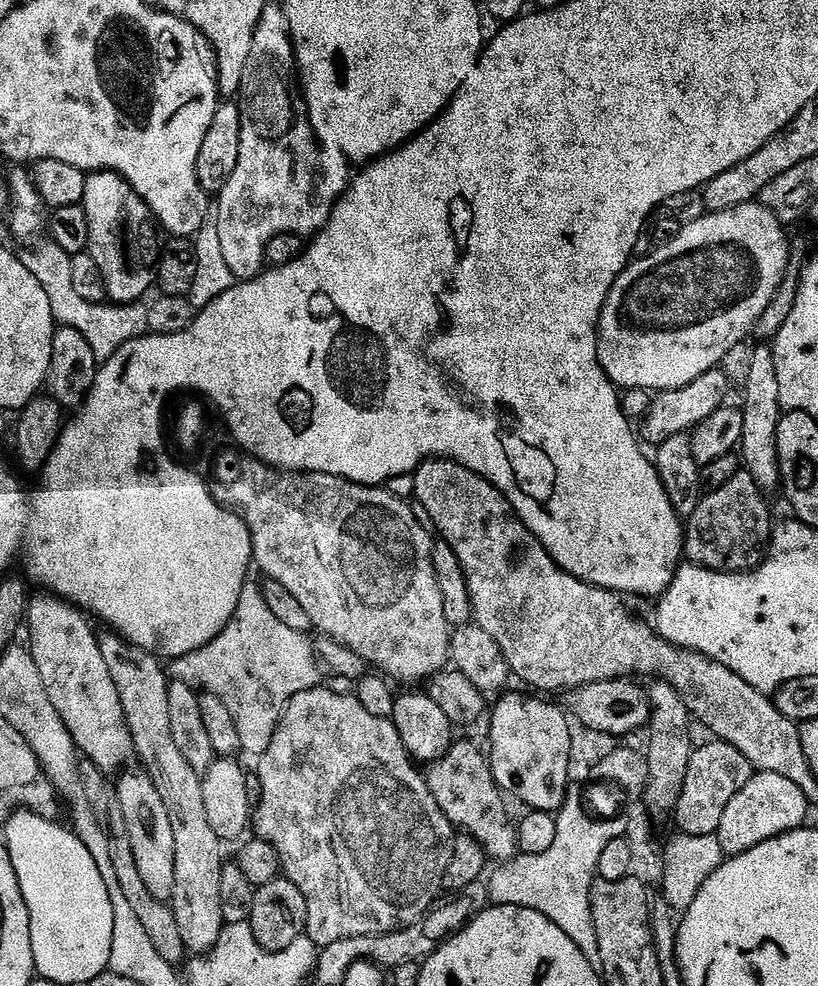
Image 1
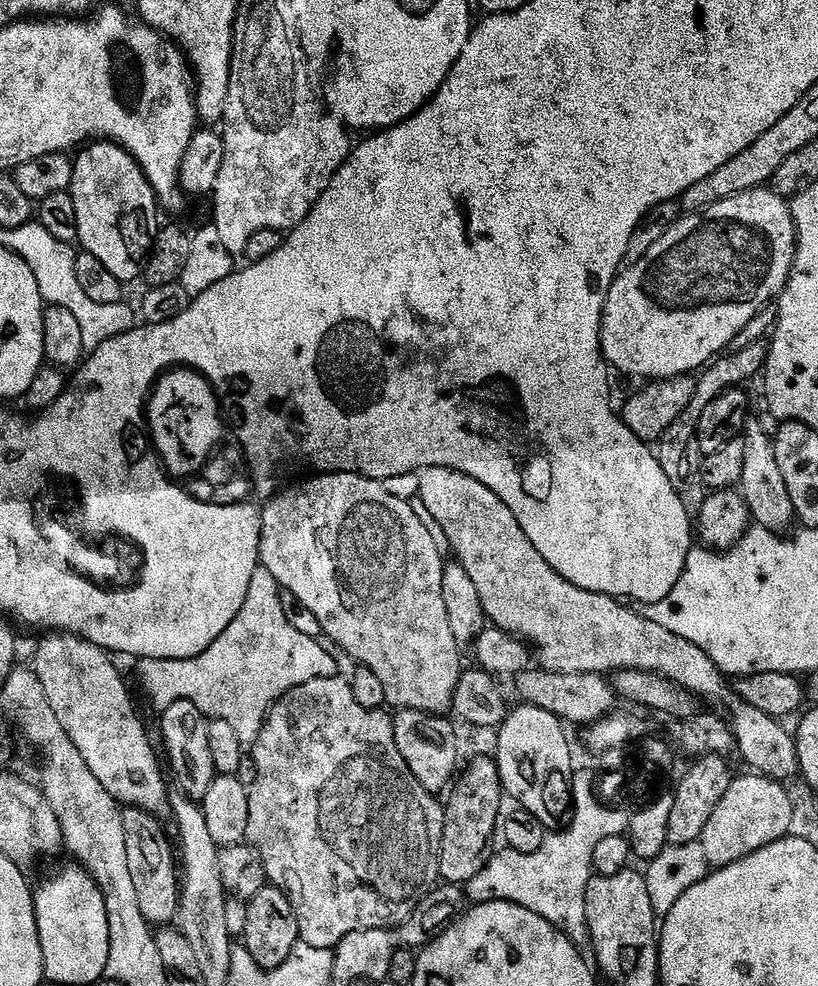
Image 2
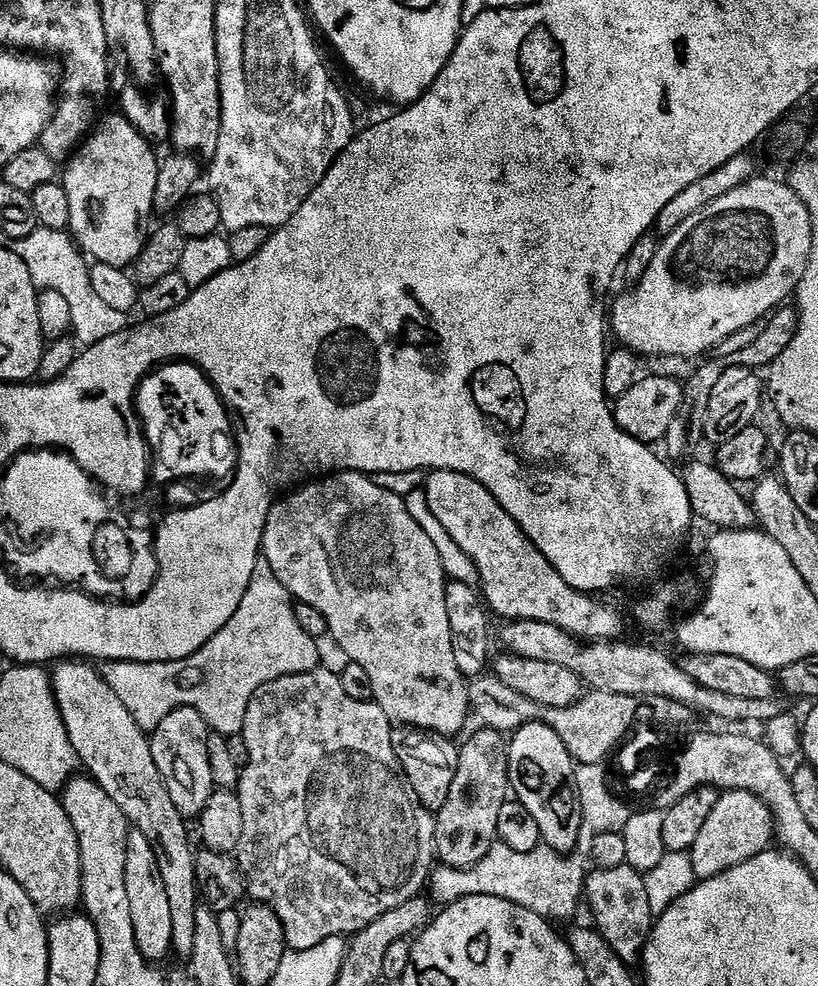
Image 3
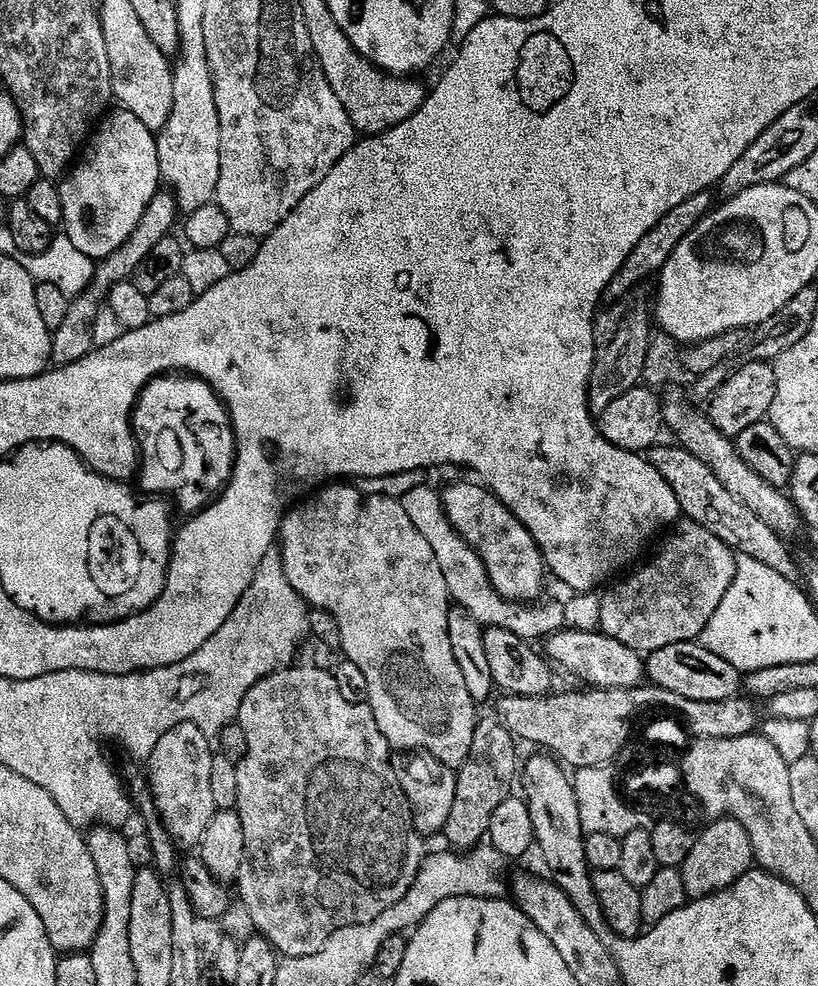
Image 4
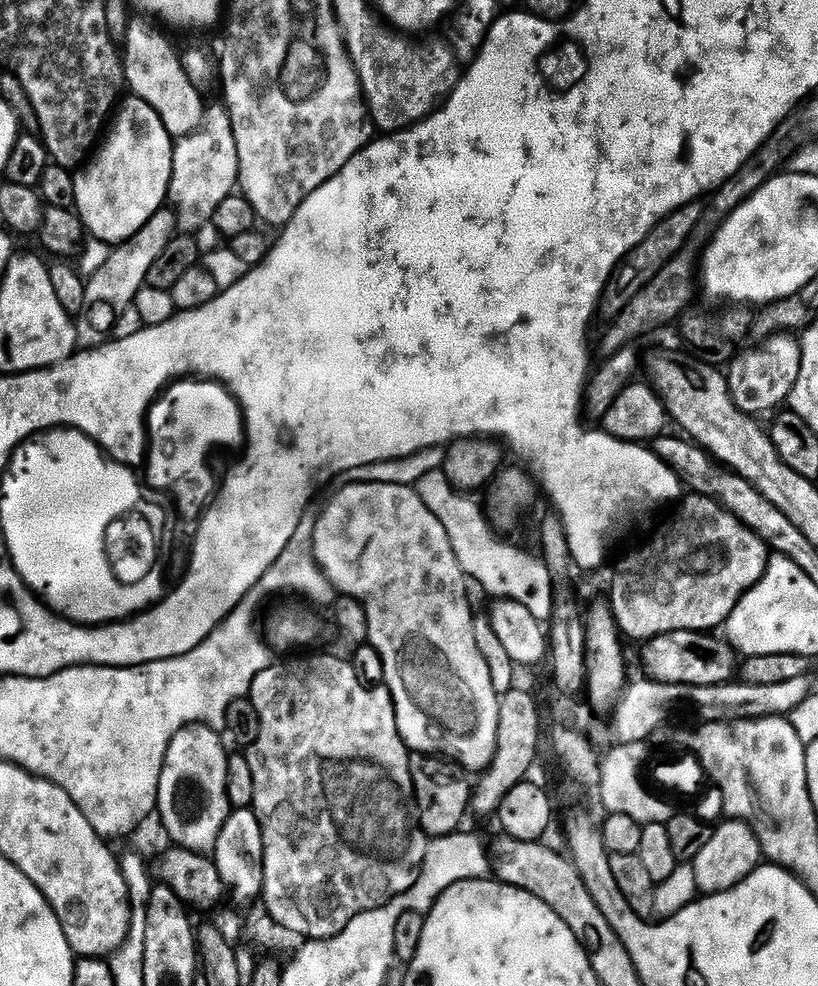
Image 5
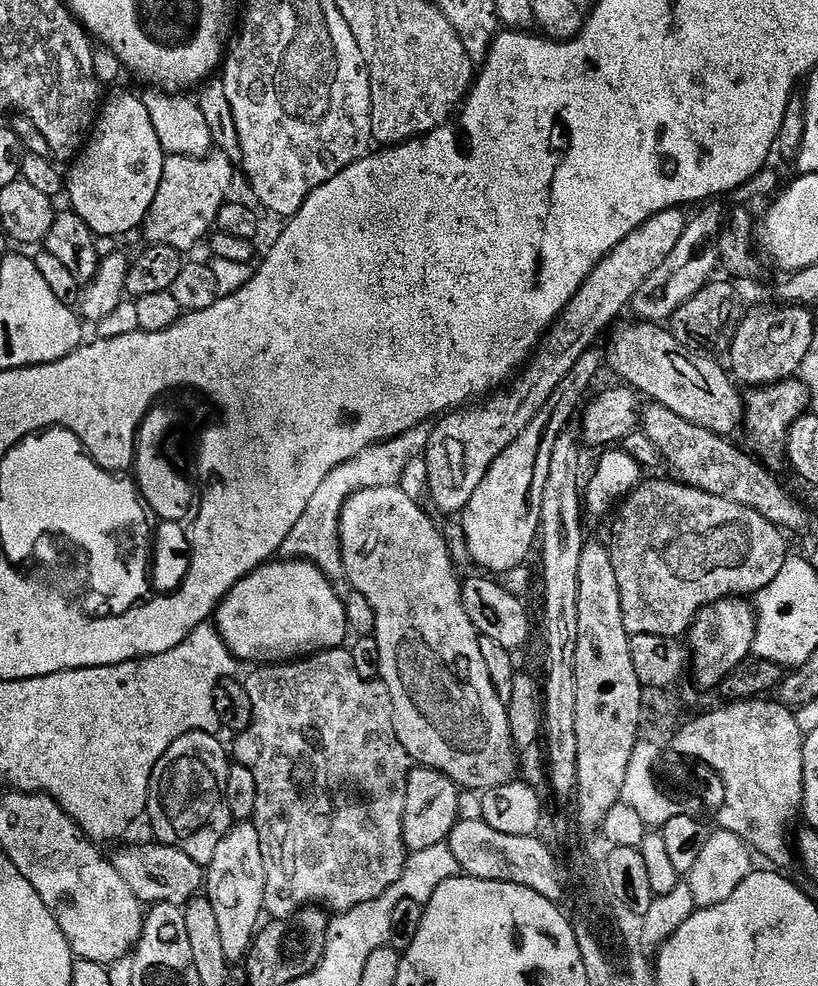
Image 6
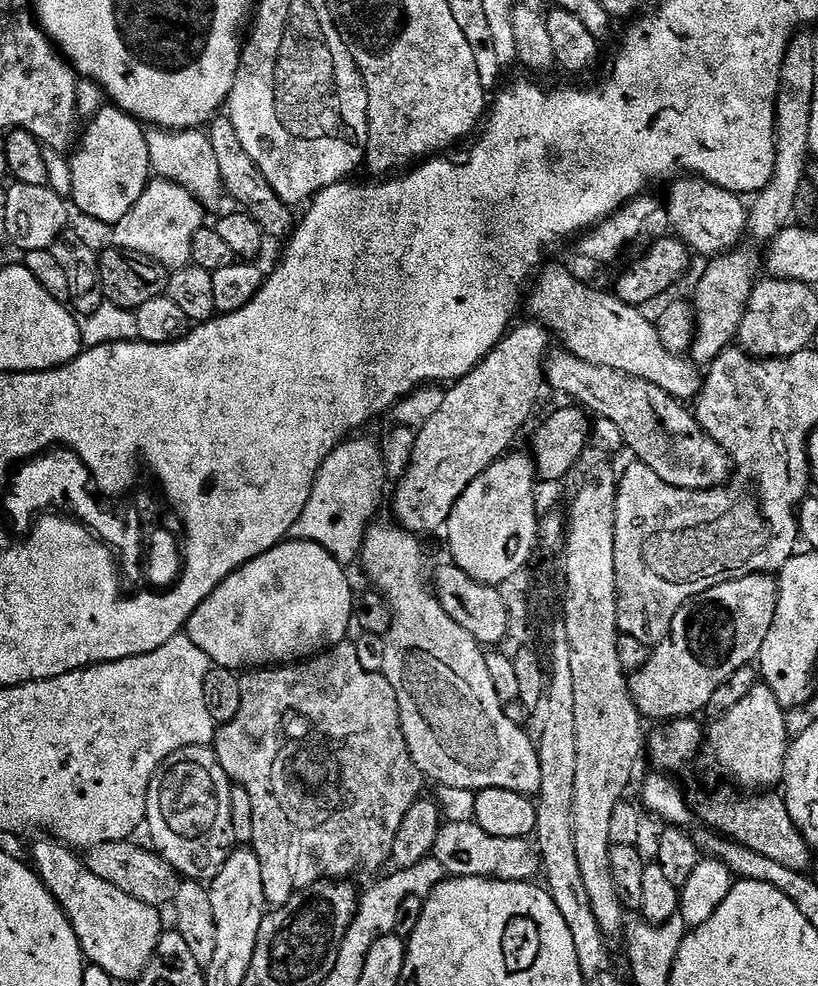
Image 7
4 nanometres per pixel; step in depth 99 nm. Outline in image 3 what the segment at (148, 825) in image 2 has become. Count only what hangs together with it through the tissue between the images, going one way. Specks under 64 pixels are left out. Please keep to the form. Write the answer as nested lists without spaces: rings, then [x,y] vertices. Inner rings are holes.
[[[139,830],[128,833],[128,849],[126,850],[126,895],[130,898],[130,918],[134,918],[134,938],[138,942],[138,950],[149,962],[160,962],[173,951],[172,935],[174,934],[174,914],[170,914],[170,898],[166,895],[166,886],[162,886],[162,870],[158,870],[158,858],[154,854],[154,846]]]

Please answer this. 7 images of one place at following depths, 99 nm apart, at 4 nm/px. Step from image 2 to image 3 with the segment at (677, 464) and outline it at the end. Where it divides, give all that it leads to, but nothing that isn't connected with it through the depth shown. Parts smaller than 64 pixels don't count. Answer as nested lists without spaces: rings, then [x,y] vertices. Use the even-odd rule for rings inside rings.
[[[781,307],[767,317],[766,323],[763,325],[763,328],[765,327],[764,333],[757,340],[750,341],[745,348],[740,348],[737,352],[732,352],[729,356],[722,357],[721,360],[705,359],[703,361],[705,364],[689,380],[686,380],[684,384],[684,401],[678,410],[678,414],[674,414],[674,422],[670,422],[670,430],[666,430],[662,441],[662,447],[668,451],[669,457],[667,456],[667,459],[669,461],[691,461],[695,457],[692,455],[699,450],[700,443],[705,443],[704,423],[706,422],[706,410],[710,404],[711,391],[714,390],[714,386],[717,385],[718,380],[722,378],[722,374],[726,373],[726,370],[730,370],[732,367],[753,370],[767,369],[773,360],[779,358],[782,350],[786,350],[786,346],[790,346],[790,342],[800,325],[800,318],[795,307],[788,307]]]

